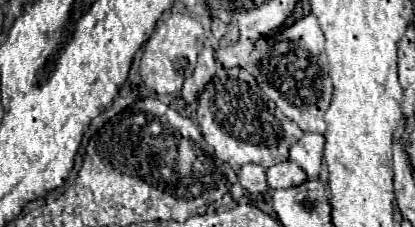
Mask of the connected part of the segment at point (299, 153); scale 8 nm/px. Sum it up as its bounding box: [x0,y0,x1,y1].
[290,134,324,178]

